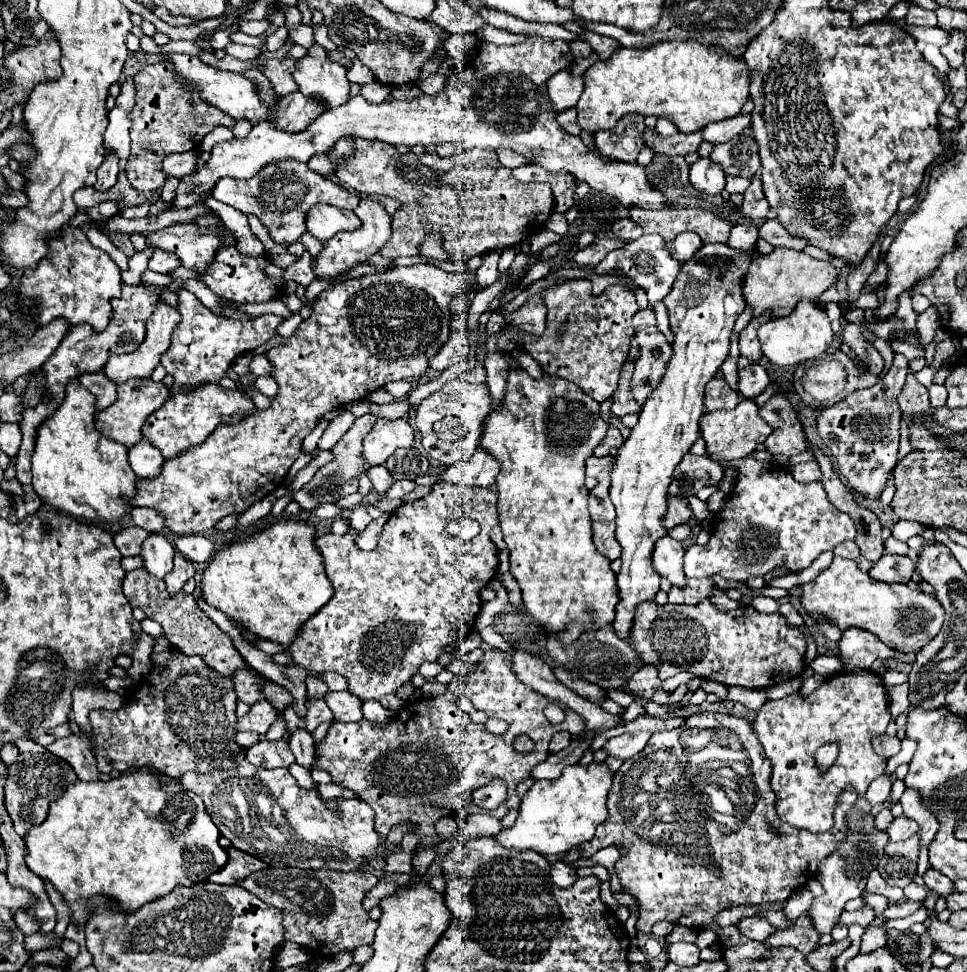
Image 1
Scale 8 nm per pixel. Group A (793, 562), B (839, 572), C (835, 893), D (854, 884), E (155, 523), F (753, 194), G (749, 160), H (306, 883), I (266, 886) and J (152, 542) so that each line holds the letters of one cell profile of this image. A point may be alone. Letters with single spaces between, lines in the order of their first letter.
A
B
C D
E
F
G
H I
J

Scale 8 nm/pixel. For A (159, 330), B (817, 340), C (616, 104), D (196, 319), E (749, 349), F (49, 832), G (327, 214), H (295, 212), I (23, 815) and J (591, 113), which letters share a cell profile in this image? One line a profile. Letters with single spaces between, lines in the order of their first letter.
A
B
C J
D
E
F
G
H
I

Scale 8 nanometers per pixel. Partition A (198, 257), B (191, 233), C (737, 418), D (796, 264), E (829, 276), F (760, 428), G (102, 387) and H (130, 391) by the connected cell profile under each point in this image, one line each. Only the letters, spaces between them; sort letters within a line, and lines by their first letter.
A B
C F
D E
G
H

